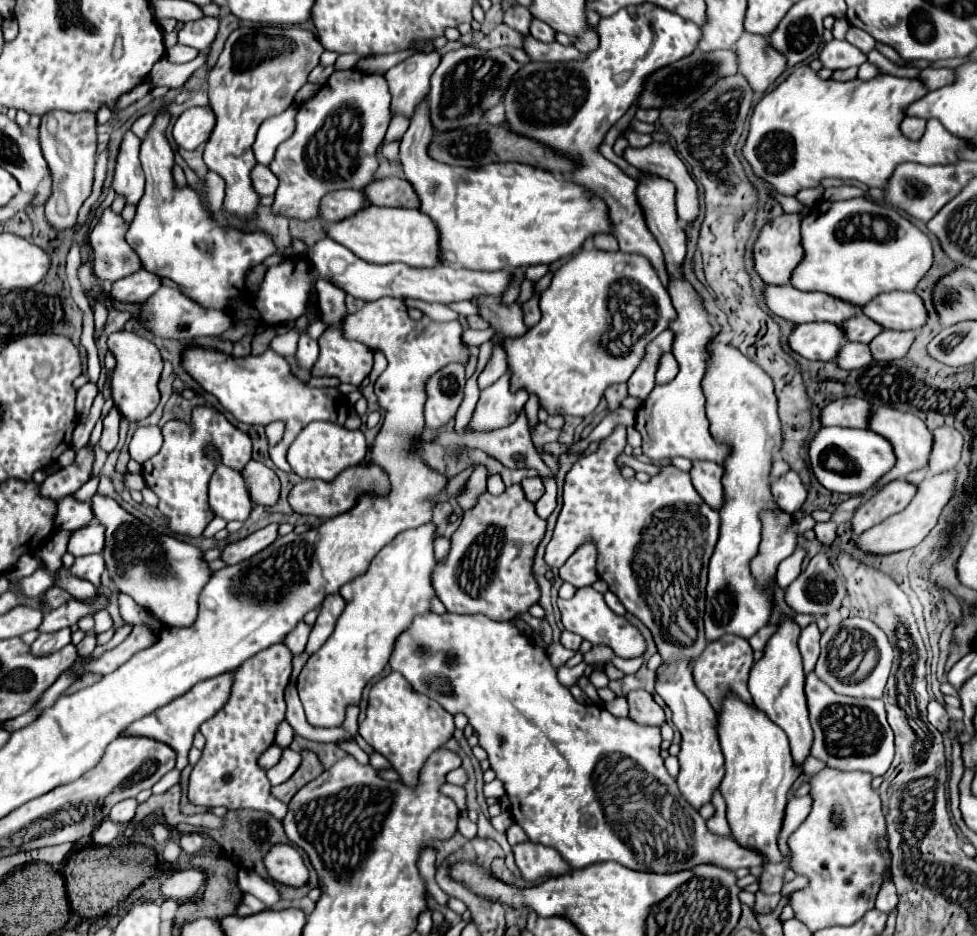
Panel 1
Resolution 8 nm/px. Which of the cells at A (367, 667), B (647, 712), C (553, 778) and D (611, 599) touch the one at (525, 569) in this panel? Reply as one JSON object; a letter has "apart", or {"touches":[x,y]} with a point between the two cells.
{"A":{"touches":[430,579]},"B":"apart","C":{"touches":[479,613]},"D":"apart"}

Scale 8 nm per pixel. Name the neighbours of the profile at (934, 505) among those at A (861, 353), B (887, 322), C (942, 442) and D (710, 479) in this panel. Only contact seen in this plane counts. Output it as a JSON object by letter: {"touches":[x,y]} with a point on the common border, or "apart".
{"A":"apart","B":"apart","C":{"touches":[941,472]},"D":"apart"}

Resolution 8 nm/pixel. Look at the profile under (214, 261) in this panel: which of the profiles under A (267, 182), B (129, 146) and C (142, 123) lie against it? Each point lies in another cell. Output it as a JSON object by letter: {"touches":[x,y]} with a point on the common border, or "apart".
{"A":"apart","B":{"touches":[142,172]},"C":{"touches":[149,129]}}

